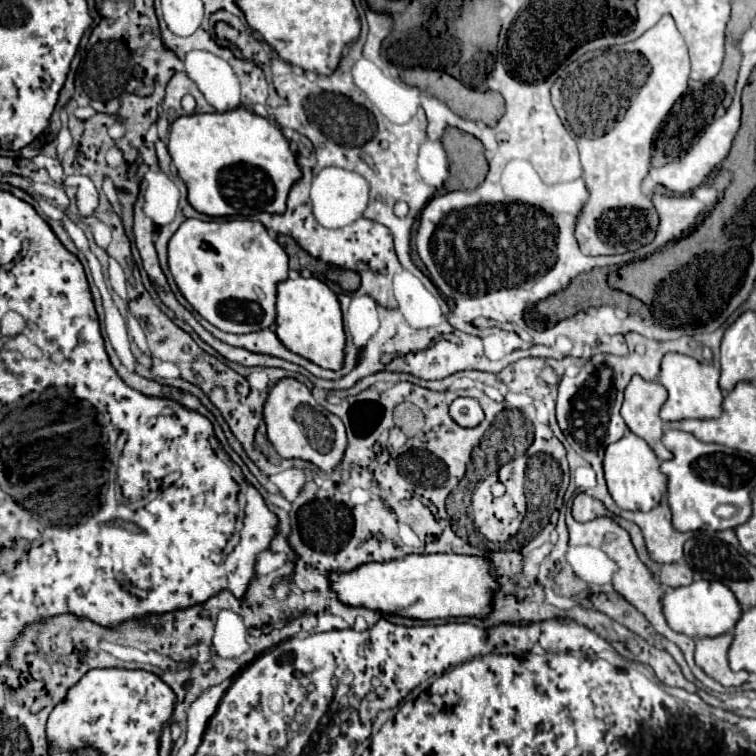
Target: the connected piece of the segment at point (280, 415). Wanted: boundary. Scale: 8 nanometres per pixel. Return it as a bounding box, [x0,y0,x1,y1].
[263,378,347,472]

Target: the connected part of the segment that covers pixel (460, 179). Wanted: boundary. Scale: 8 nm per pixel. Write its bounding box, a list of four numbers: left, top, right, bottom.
[441,128,489,190]

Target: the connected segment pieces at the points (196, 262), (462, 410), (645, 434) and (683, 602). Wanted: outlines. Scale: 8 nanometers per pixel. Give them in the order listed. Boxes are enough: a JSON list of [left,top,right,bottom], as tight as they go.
[[169,218,289,334],[449,398,483,428],[621,376,673,460],[663,580,743,638]]

